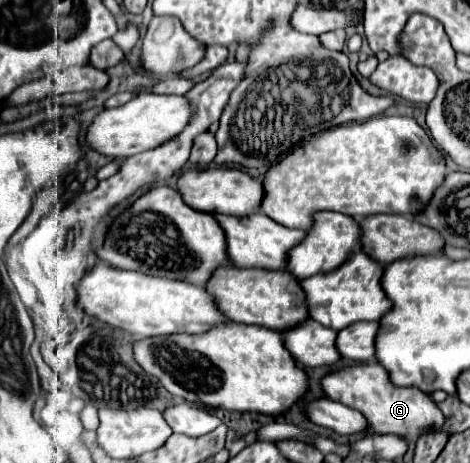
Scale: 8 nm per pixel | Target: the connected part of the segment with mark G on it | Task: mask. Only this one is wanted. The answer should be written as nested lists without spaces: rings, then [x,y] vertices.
[[[377,361],[361,363],[361,365],[353,365],[353,367],[345,367],[335,373],[329,373],[323,379],[323,389],[329,399],[343,401],[345,405],[361,411],[369,419],[371,433],[379,433],[379,435],[393,433],[393,435],[415,439],[421,433],[441,429],[445,423],[445,415],[437,407],[437,403],[431,399],[431,395],[415,387],[393,385],[387,369],[383,369],[383,365],[377,365]]]

